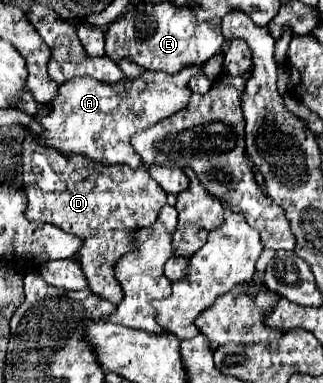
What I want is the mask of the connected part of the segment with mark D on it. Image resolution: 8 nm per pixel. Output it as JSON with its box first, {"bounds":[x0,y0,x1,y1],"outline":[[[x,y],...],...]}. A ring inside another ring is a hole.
{"bounds":[22,133,166,305],"outline":[[[30,133],[22,143],[22,163],[24,163],[24,193],[28,197],[26,217],[28,221],[44,221],[60,227],[66,233],[72,233],[82,239],[82,247],[74,255],[78,265],[82,265],[88,289],[98,297],[118,305],[122,301],[122,289],[114,279],[114,263],[132,249],[132,231],[148,227],[156,221],[158,211],[166,205],[166,193],[150,177],[148,169],[130,169],[128,165],[96,165],[86,157],[64,157],[56,149],[48,149],[38,143]]]}

